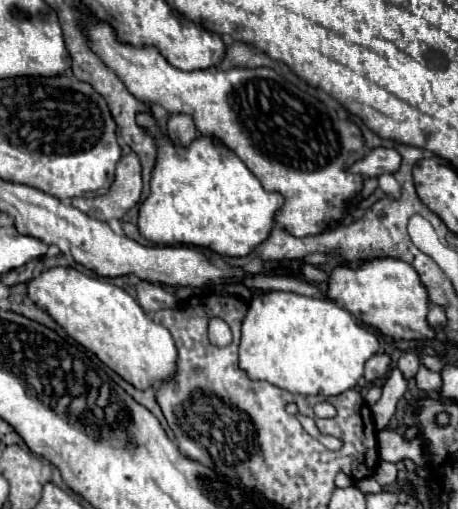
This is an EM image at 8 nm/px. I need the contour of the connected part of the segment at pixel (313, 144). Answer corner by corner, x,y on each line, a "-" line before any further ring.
87,17
87,41
91,43
91,47
95,47
95,53
119,75
119,79
123,79
123,83
127,83
127,89
131,91
131,95
135,95
139,101
147,103
147,105
163,105
169,113
187,113
193,117
195,121
195,127
201,135
213,135
213,137
219,137
245,165
247,169
263,183
263,187
267,191
277,191
283,195
283,207
275,213
275,223
279,223
289,235
293,237
307,237
307,235
319,235
323,231
327,231
331,225
339,225
343,221
343,207
345,203
355,197
359,191
361,191
361,185
363,185
363,177
361,175
351,175
347,173
347,167
355,161
359,161
363,155
365,155
365,147
363,147
363,135
359,131
359,127
353,123
353,121
341,121
335,113
335,109
327,107
325,103
321,103
319,99
311,97
309,93
303,93
301,89
297,89
293,83
289,83
287,79
283,79
281,75
277,75
273,69
267,69
267,67
255,67
255,69
215,69
215,67
209,67
209,69
199,69
199,71
181,71
181,69
175,69
173,65
169,65
165,61
165,57
153,49
153,47
133,47
133,45
125,45
125,43
119,43
117,37
115,37
115,31
111,29
111,25
107,23
93,23
89,17

